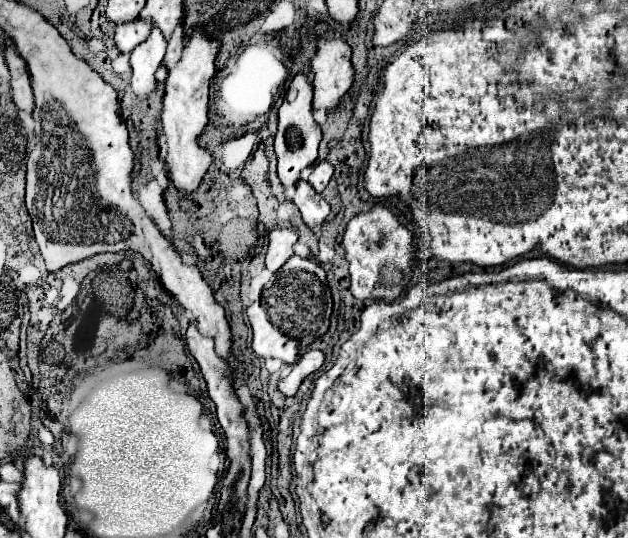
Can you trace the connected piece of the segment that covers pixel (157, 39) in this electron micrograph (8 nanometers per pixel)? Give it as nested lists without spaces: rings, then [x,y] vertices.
[[[151,25],[149,37],[143,43],[139,43],[139,47],[133,49],[131,87],[137,89],[141,97],[147,97],[155,89],[155,71],[163,63],[165,49],[167,49],[167,39],[155,25]]]

